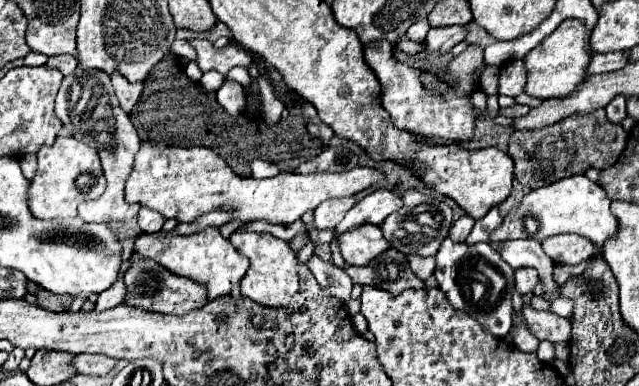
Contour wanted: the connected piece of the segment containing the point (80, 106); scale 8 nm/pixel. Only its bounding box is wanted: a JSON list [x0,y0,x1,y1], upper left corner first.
[56,67,140,229]

